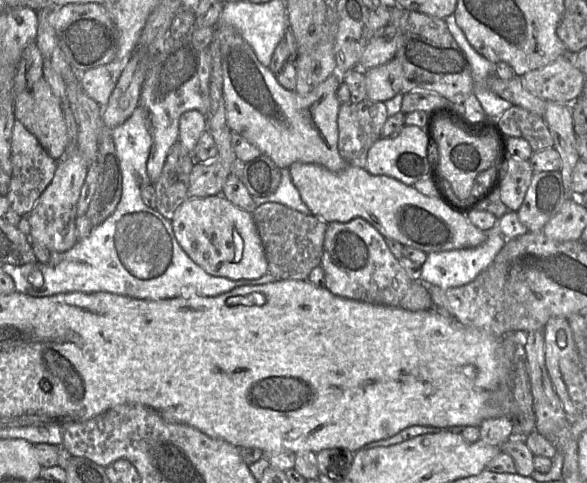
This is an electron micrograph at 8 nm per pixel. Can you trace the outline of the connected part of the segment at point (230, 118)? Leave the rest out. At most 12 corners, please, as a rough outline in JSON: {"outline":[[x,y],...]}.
{"outline":[[218,25],[226,121],[280,169],[339,172],[340,73],[283,88]]}

